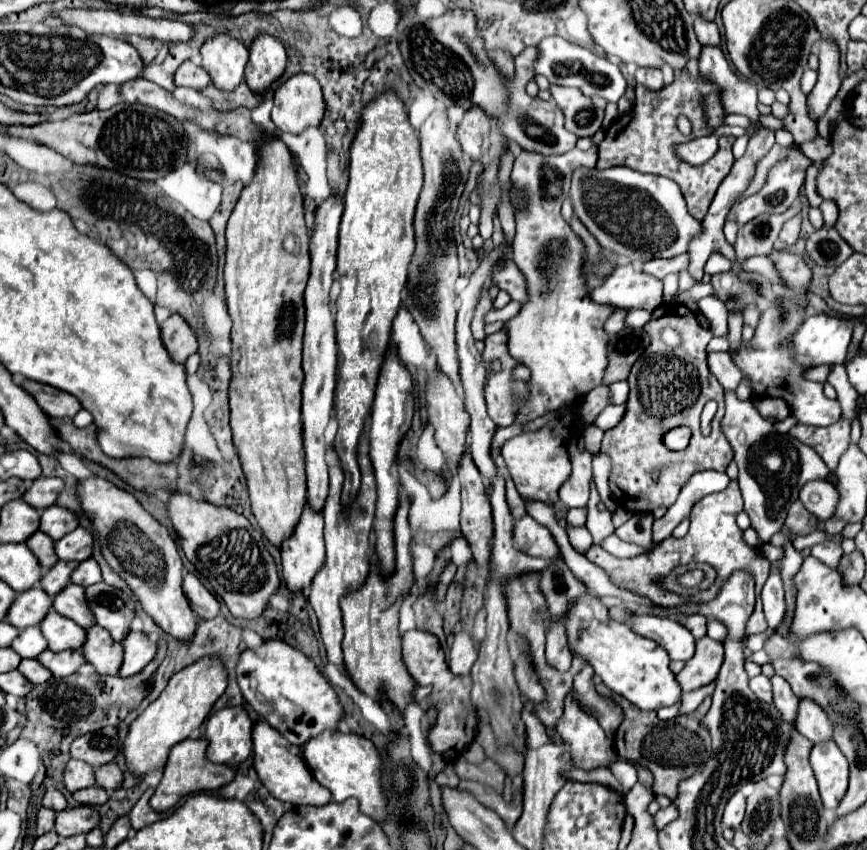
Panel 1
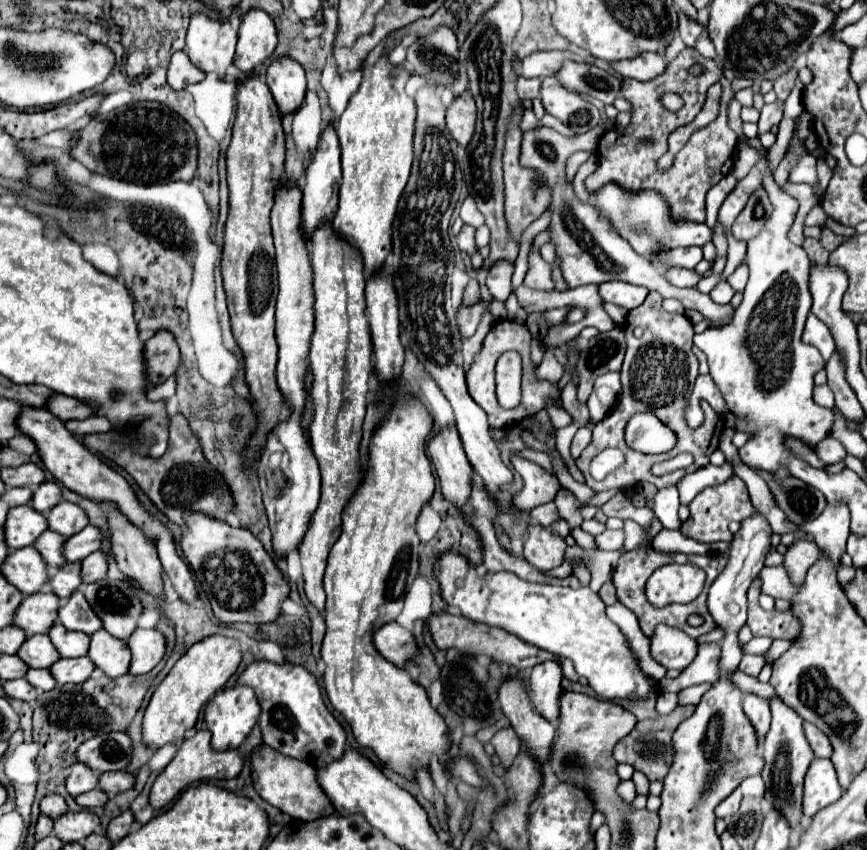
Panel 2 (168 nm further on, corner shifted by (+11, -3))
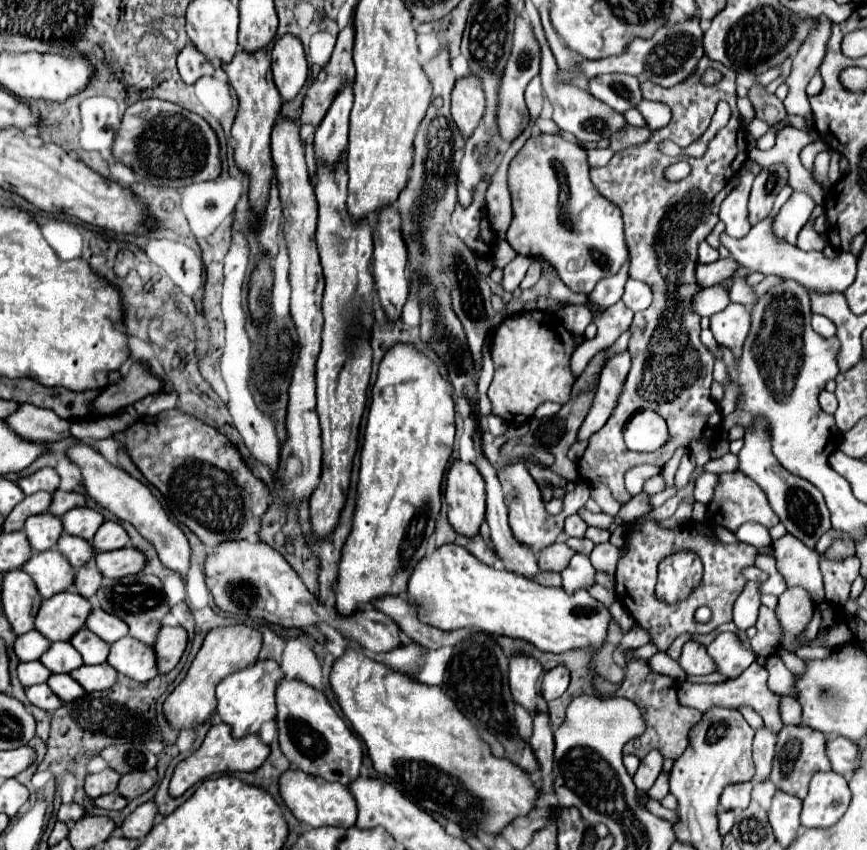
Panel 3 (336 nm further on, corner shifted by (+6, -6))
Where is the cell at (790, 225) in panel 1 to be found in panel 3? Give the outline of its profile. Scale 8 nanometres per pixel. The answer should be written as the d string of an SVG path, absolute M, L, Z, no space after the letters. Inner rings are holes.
M811 225L803 227L797 237L797 247L805 249L805 251L823 251L827 245L827 241L815 233L815 229Z

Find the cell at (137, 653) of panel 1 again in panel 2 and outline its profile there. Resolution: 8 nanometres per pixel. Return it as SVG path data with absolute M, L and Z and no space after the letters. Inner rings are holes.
M136 628L132 636L126 640L130 652L132 652L132 662L128 668L128 674L146 674L150 672L164 656L166 640L158 630L142 630Z

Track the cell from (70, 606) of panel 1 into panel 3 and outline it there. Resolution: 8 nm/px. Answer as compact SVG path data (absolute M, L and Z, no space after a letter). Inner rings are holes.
M95 609L89 615L89 621L87 621L85 627L91 629L95 635L99 635L107 643L115 643L115 641L119 641L121 637L125 637L129 633L129 627L125 625L125 621L105 613L103 609Z

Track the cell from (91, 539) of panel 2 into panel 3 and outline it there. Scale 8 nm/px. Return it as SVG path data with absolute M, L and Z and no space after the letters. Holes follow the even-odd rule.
M105 521L99 527L99 531L93 539L93 545L99 551L115 551L115 549L129 545L129 535L117 521Z

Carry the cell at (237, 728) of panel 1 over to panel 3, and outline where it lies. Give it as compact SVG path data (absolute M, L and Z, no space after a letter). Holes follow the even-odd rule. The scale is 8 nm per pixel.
M273 659L255 661L247 669L235 671L227 675L217 685L217 715L223 723L231 725L233 737L241 739L251 733L259 733L259 727L263 721L275 719L277 707L275 707L275 689L285 679L285 673L281 671L279 663Z

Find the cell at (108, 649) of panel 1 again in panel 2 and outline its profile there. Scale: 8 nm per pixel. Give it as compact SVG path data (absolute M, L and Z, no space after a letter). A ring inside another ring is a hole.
M98 630L90 638L92 642L88 658L92 660L92 664L110 678L124 676L128 672L128 662L130 662L126 642L112 638L106 630Z

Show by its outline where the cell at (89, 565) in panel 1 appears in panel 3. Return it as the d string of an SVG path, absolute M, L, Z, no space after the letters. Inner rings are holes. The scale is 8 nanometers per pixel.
M123 547L97 555L97 567L103 577L125 577L135 575L147 565L147 557L143 551L135 547Z

